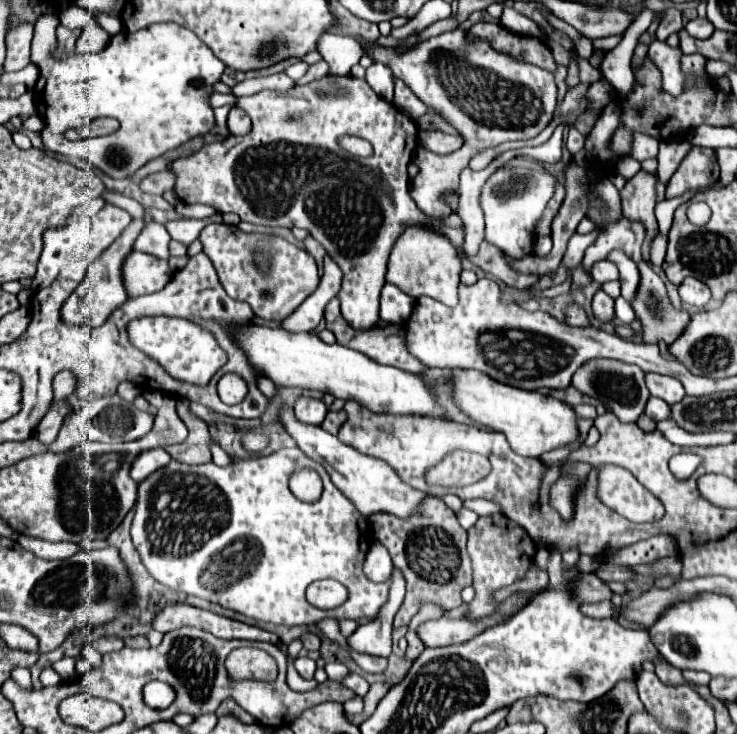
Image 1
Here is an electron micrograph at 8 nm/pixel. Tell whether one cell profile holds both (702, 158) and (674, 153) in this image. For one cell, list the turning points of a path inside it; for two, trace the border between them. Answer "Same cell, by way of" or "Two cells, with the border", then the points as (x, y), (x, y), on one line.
Two cells, with the border (667, 184), (670, 177), (680, 166), (682, 159), (690, 151), (691, 145)

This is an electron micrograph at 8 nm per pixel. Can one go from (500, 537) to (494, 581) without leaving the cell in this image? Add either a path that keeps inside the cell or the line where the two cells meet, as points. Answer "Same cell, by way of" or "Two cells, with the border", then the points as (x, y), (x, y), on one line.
Same cell, by way of (498, 576)

